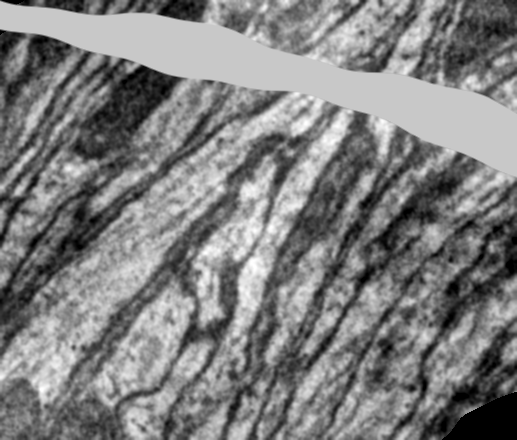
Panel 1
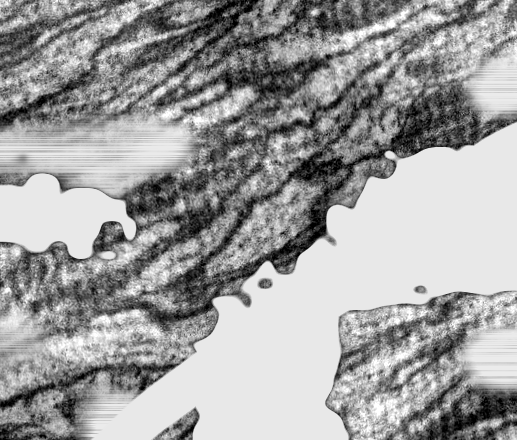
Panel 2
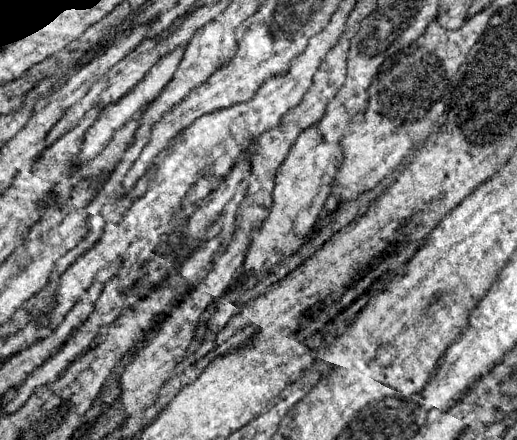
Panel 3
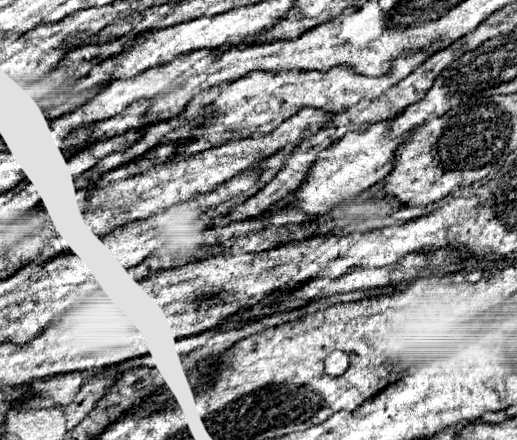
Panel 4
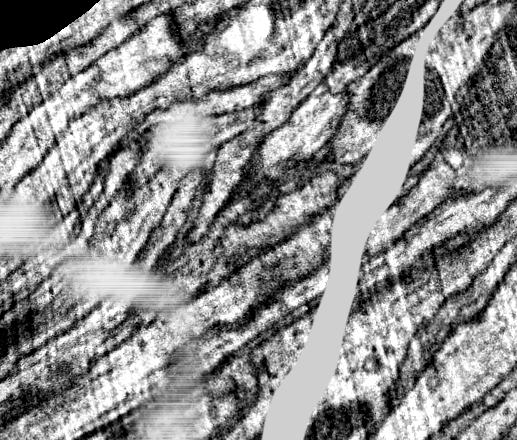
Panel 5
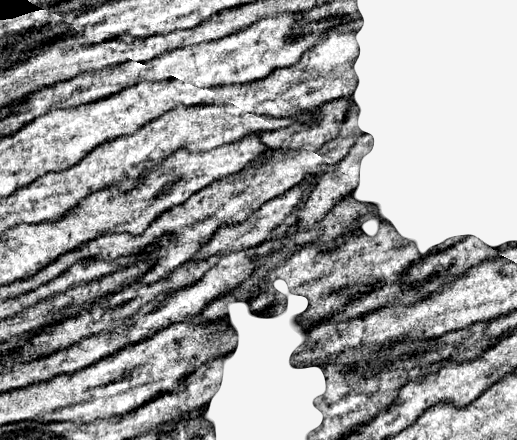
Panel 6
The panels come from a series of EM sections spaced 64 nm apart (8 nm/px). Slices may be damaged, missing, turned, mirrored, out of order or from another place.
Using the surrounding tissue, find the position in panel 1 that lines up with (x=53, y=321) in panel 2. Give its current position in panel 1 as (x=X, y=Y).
(x=370, y=62)

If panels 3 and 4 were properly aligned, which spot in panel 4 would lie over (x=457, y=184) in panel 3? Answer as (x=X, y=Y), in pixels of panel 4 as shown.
(x=466, y=250)

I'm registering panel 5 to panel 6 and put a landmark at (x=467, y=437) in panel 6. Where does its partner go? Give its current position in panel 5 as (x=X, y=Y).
(x=486, y=356)

